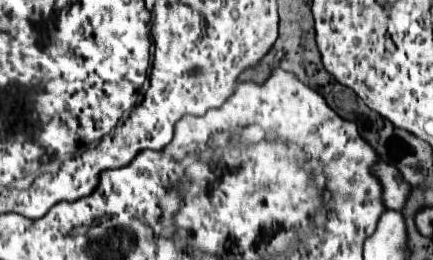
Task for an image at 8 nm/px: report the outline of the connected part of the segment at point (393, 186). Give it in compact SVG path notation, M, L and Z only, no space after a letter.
M386 162L376 164L374 174L378 176L378 180L382 180L386 208L400 212L406 206L408 196L412 194L410 184L404 180L404 176L398 172L398 168L394 168L392 164L386 164Z

